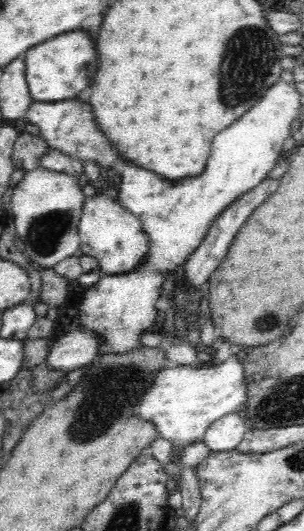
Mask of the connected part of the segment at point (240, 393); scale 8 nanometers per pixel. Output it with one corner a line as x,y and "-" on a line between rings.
222,353
211,362
201,361
195,365
180,364
156,373
150,391
138,403
136,415
139,419
153,421
161,437
172,442
171,463
179,466
186,449
203,440
206,431
216,420
240,412
238,409
248,401
247,387
242,363
236,355

